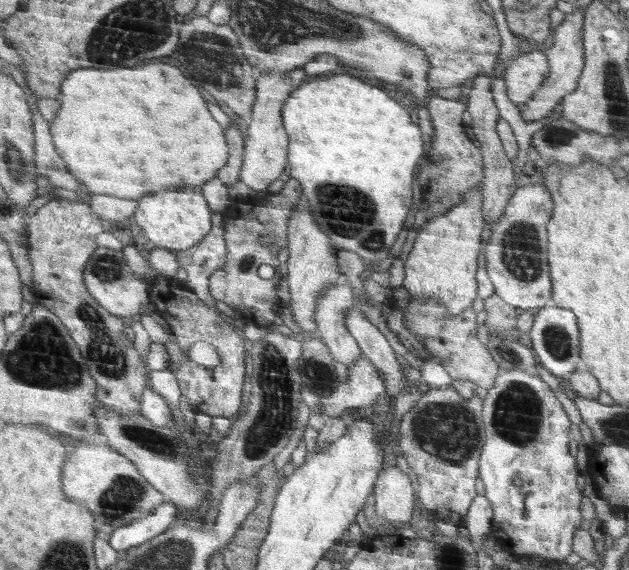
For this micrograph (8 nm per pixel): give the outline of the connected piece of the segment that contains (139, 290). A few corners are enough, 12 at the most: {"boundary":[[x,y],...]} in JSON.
{"boundary":[[101,247],[84,283],[101,308],[133,320],[149,303],[121,250]]}

